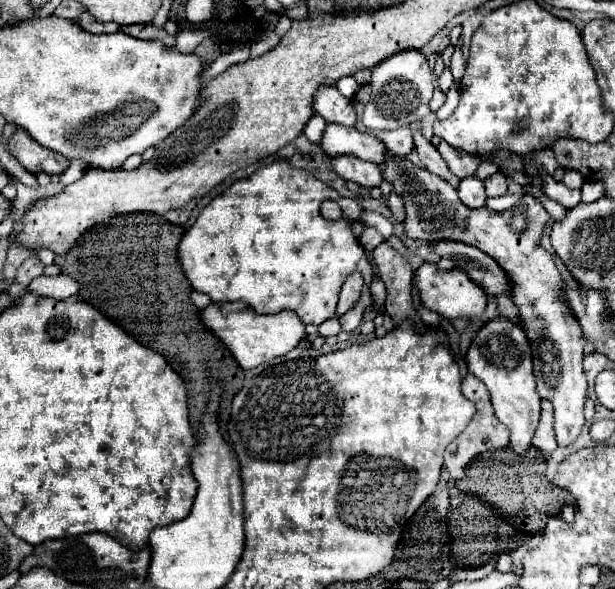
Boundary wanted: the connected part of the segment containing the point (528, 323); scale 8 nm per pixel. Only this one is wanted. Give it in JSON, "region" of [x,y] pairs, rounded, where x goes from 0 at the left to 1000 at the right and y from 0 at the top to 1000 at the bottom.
{"region":[[[633,261],[626,278],[620,278],[620,292],[623,292],[626,306],[639,309],[639,326],[659,340],[659,360],[662,360],[659,394],[665,404],[691,407],[691,411],[711,411],[711,407],[753,411],[753,414],[779,421],[782,428],[792,428],[821,458],[821,465],[828,469],[828,482],[831,482],[831,509],[844,523],[844,550],[854,560],[854,570],[860,574],[860,587],[863,587],[863,601],[867,601],[867,632],[870,632],[870,645],[873,645],[873,666],[880,669],[880,676],[889,676],[902,689],[902,733],[906,733],[909,757],[932,754],[951,723],[948,686],[954,676],[954,642],[951,642],[948,618],[945,618],[951,574],[948,574],[941,543],[932,537],[932,526],[922,520],[922,509],[919,509],[922,489],[912,475],[912,465],[902,455],[896,431],[886,421],[880,421],[880,414],[876,414],[880,401],[883,401],[883,387],[893,377],[893,363],[883,353],[883,346],[873,336],[867,336],[863,329],[854,329],[841,350],[834,350],[831,357],[821,357],[821,360],[805,360],[805,357],[795,357],[792,350],[785,350],[779,357],[766,357],[746,340],[743,323],[733,312],[727,312],[720,302],[714,302],[688,285],[678,285],[662,268],[652,268],[642,261]]]}

